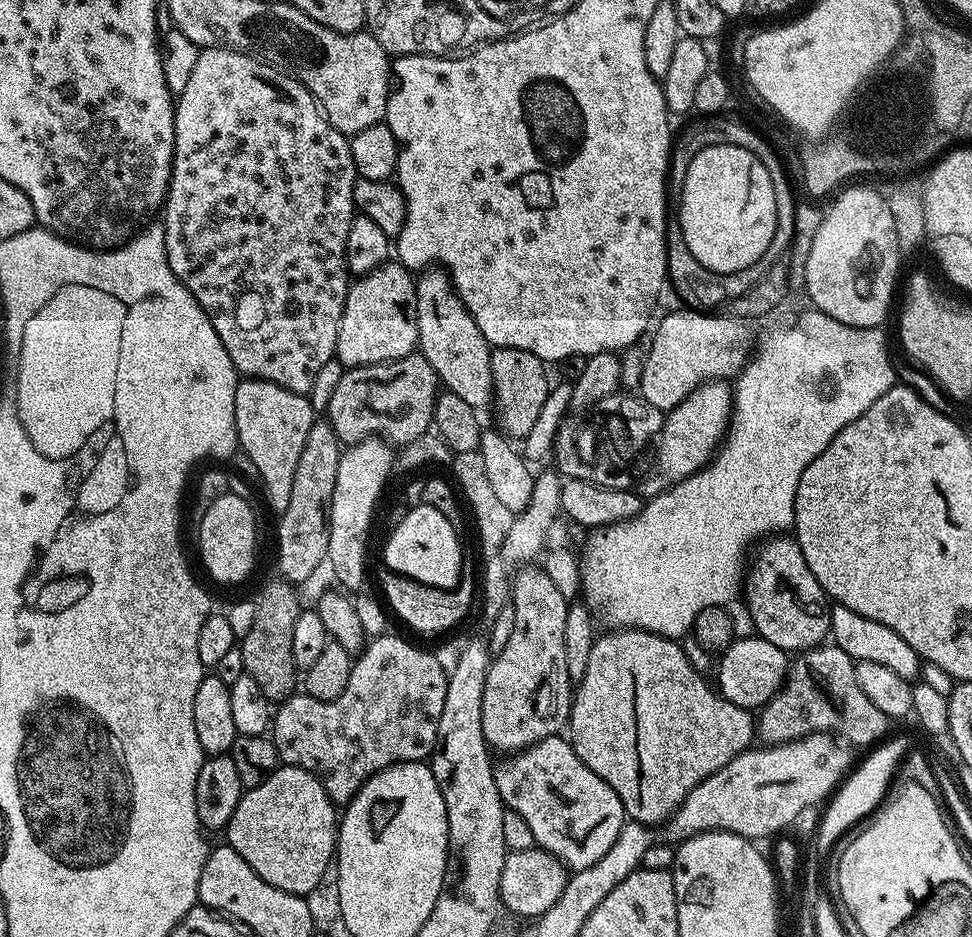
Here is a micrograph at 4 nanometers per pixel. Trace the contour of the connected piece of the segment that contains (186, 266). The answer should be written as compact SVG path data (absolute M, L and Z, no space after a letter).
M201 47L197 54L194 70L191 71L190 78L187 80L186 88L175 97L174 107L176 109L174 114L174 134L176 137L174 138L174 154L172 155L172 177L168 183L167 197L162 205L162 213L164 212L164 217L162 217L164 245L166 246L166 258L170 262L170 270L174 270L174 274L180 279L182 286L186 286L186 290L190 290L190 294L194 294L194 298L202 306L204 313L212 319L214 330L218 334L218 338L222 338L222 346L226 346L236 371L241 377L274 382L286 390L294 390L295 392L306 394L314 386L314 378L318 378L318 370L322 370L322 366L326 366L326 362L330 362L335 357L338 326L342 322L342 314L346 306L346 294L350 283L348 263L344 261L344 255L346 254L346 234L350 234L352 217L357 215L356 203L354 202L354 186L358 177L354 170L354 158L350 158L349 137L345 136L343 132L339 132L326 119L323 112L320 111L320 105L316 103L316 99L308 93L307 88L296 77L290 76L278 68L273 68L271 64L266 64L263 60L248 55L247 52L238 52L235 48Z

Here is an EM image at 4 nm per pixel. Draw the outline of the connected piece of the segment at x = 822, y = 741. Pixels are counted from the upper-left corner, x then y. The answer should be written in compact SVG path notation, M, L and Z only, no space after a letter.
M814 732L810 736L799 736L799 738L797 738L796 740L791 740L790 742L786 742L785 744L773 744L771 746L753 746L749 748L748 751L743 752L742 754L738 754L736 757L733 758L733 760L731 760L730 762L726 762L726 766L722 766L722 770L718 770L714 774L710 774L710 778L706 778L702 782L698 782L698 786L694 786L694 790L690 790L690 794L686 794L686 798L684 799L684 801L682 801L679 804L679 806L676 808L675 814L673 814L669 818L669 820L666 821L666 829L668 828L668 836L669 836L669 837L667 836L667 839L672 842L679 842L679 841L688 839L688 837L690 836L696 835L697 832L719 832L719 831L733 832L734 834L738 834L739 836L744 836L746 837L746 839L751 840L753 842L760 842L760 839L762 839L763 836L773 835L772 837L775 837L777 834L780 834L780 833L775 834L775 832L780 832L783 830L784 827L787 829L789 826L792 825L792 823L794 822L795 818L797 817L801 809L805 809L812 805L819 805L821 803L820 800L822 800L822 802L827 801L829 797L831 797L833 793L836 792L837 787L841 783L841 781L845 779L846 773L849 771L849 768L850 768L850 765L848 766L848 752L846 749L843 748L842 745L839 744L839 742L841 743L841 741L837 739L835 735L829 734L827 732Z

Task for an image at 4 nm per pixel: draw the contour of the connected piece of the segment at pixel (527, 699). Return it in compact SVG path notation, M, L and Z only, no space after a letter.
M525 566L512 578L510 603L514 610L514 630L510 633L510 642L506 642L503 650L495 653L486 674L486 690L482 694L482 734L489 749L497 753L508 752L504 754L518 753L548 736L563 733L568 715L572 713L574 695L566 670L566 645L562 642L570 601L554 586L543 567Z

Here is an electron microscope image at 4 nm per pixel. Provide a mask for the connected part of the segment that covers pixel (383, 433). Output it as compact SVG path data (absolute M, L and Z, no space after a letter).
M413 354L381 364L345 370L326 409L326 419L334 426L341 445L379 438L393 446L403 446L433 427L436 398L442 391L438 374L426 358Z

